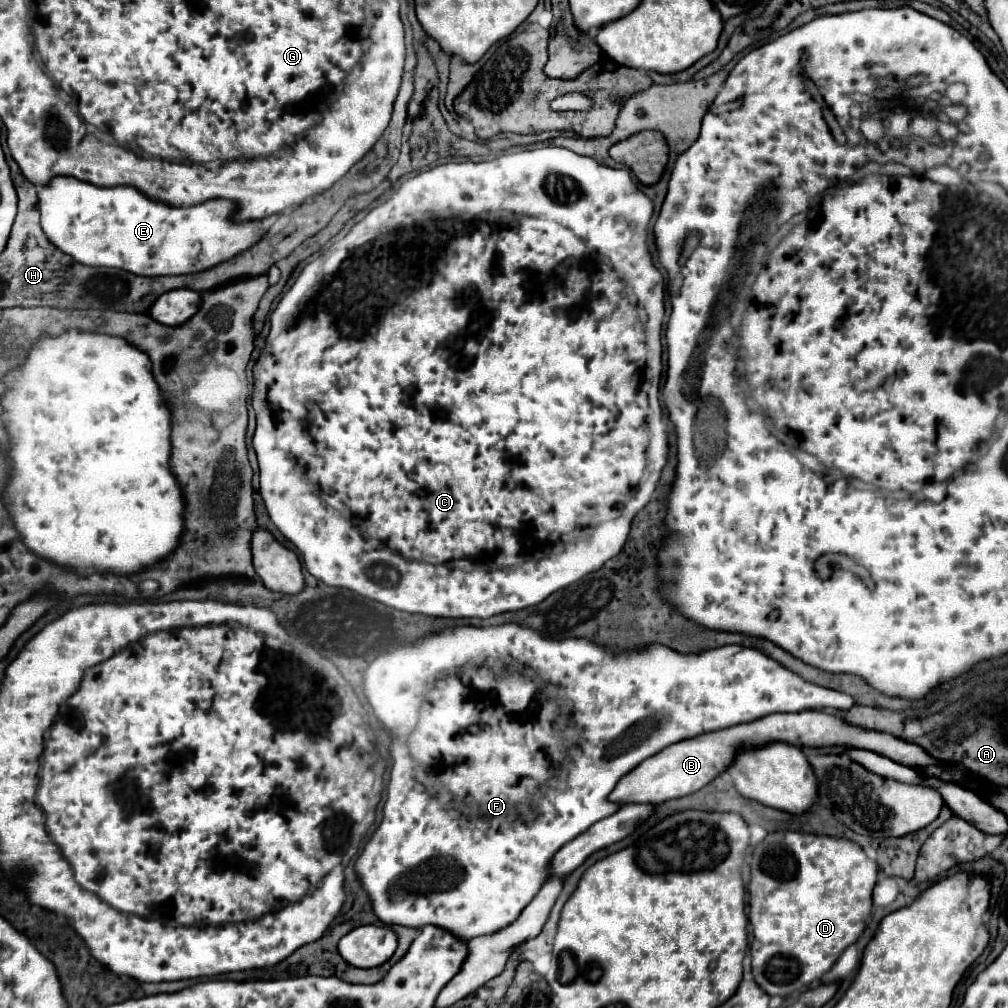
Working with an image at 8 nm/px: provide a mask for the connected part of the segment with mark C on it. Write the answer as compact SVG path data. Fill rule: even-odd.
M563 147L518 151L481 163L443 158L428 166L427 171L416 170L393 183L388 190L389 196L393 189L397 188L397 191L373 207L345 239L336 241L307 264L295 285L283 295L271 313L271 331L265 349L253 367L253 395L259 391L267 399L267 403L263 399L253 399L256 413L253 449L257 451L261 497L267 513L275 527L301 551L305 567L313 577L331 587L345 587L361 597L377 599L399 611L425 613L431 617L491 617L537 605L551 593L597 571L607 559L615 557L629 535L631 519L637 515L635 511L643 509L650 501L661 477L661 469L667 463L668 434L663 425L658 387L663 369L663 277L653 265L645 243L653 203L637 189L627 169L609 169L591 157L577 155ZM376 258L385 260L385 271L373 271ZM337 511L349 517L355 525L367 525L367 531L377 539L357 529L349 519L337 515Z

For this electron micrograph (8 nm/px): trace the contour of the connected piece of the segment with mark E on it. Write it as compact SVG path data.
M57 175L57 179L51 179L51 183L47 183L45 187L37 187L37 193L39 193L39 211L41 211L43 231L45 231L45 235L49 235L53 245L57 245L61 251L69 253L79 263L93 265L93 267L125 269L125 271L135 273L135 275L155 277L155 275L187 275L193 271L205 271L209 267L215 267L217 263L225 263L225 259L233 259L233 255L239 255L241 251L247 251L247 247L253 247L253 243L257 243L257 239L261 239L261 235L265 233L263 221L229 223L229 215L233 215L233 203L229 203L229 199L209 199L209 203L197 203L197 207L165 207L165 203L153 203L153 199L141 195L141 191L137 191L135 187L125 187L125 185L121 185L121 187L97 187L97 185L83 183L79 179L65 177L65 175Z

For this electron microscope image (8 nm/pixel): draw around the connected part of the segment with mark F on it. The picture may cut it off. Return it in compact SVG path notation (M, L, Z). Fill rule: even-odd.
M501 623L493 627L451 627L449 631L443 631L441 635L429 635L429 639L425 639L423 635L421 639L415 639L413 643L397 645L391 651L383 651L363 671L363 695L366 695L369 707L373 709L373 715L377 717L379 727L389 731L393 739L389 745L391 775L389 775L389 787L387 787L387 801L383 805L383 821L373 831L373 835L365 843L363 853L359 855L355 863L357 879L371 899L373 913L383 925L403 925L411 929L437 925L463 941L469 941L479 935L493 935L505 929L507 925L511 925L521 915L523 907L529 905L531 899L539 893L539 887L547 881L549 861L553 859L555 851L561 849L571 839L575 839L577 835L581 835L593 823L597 823L603 817L609 817L621 807L621 803L613 803L609 799L611 791L615 789L621 777L633 771L633 767L637 767L647 757L653 757L661 749L681 739L689 739L705 731L717 731L731 725L749 723L759 717L765 717L767 713L789 713L789 711L803 711L803 709L847 711L855 705L855 701L849 695L807 683L799 675L781 667L771 657L763 655L761 651L741 647L741 645L725 645L725 647L707 649L701 653L679 653L661 643L647 643L639 649L615 651L607 645L593 643L593 639L581 639L581 637L549 639L549 637L543 637L539 631L533 631L531 627L523 627L519 623ZM439 793L447 795L449 799L447 805L439 803L437 799Z

